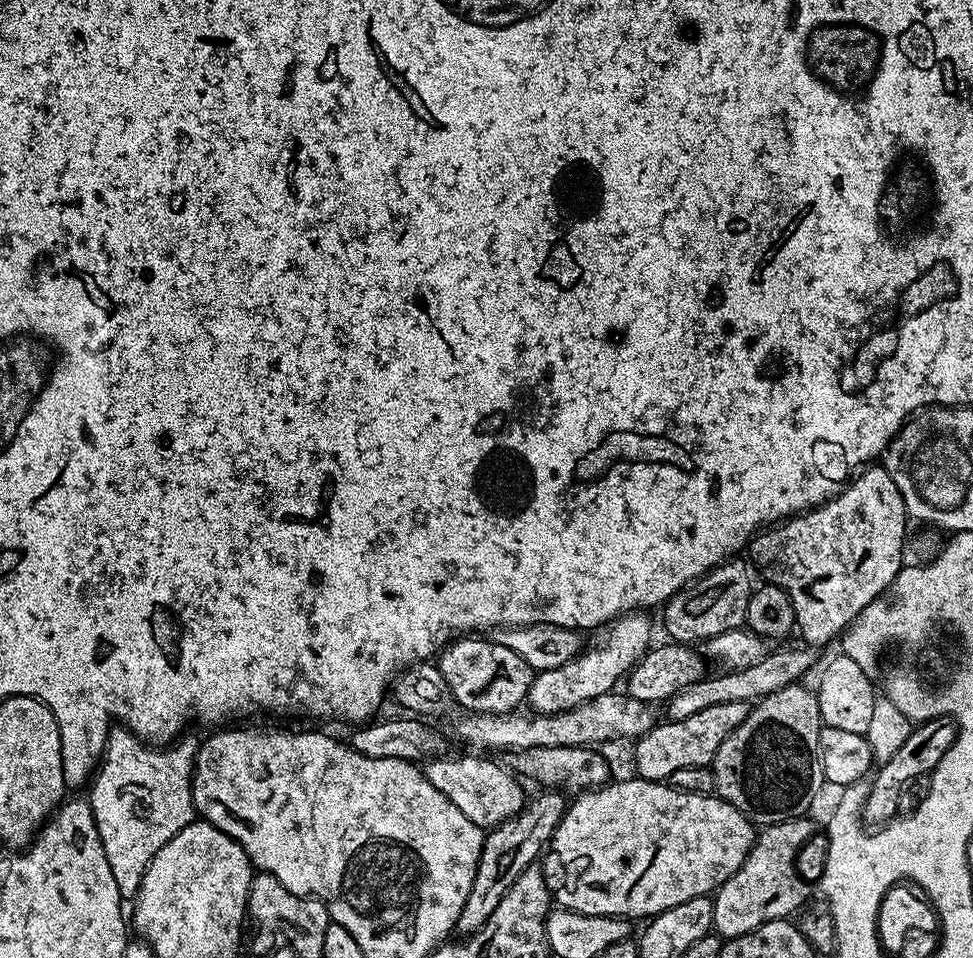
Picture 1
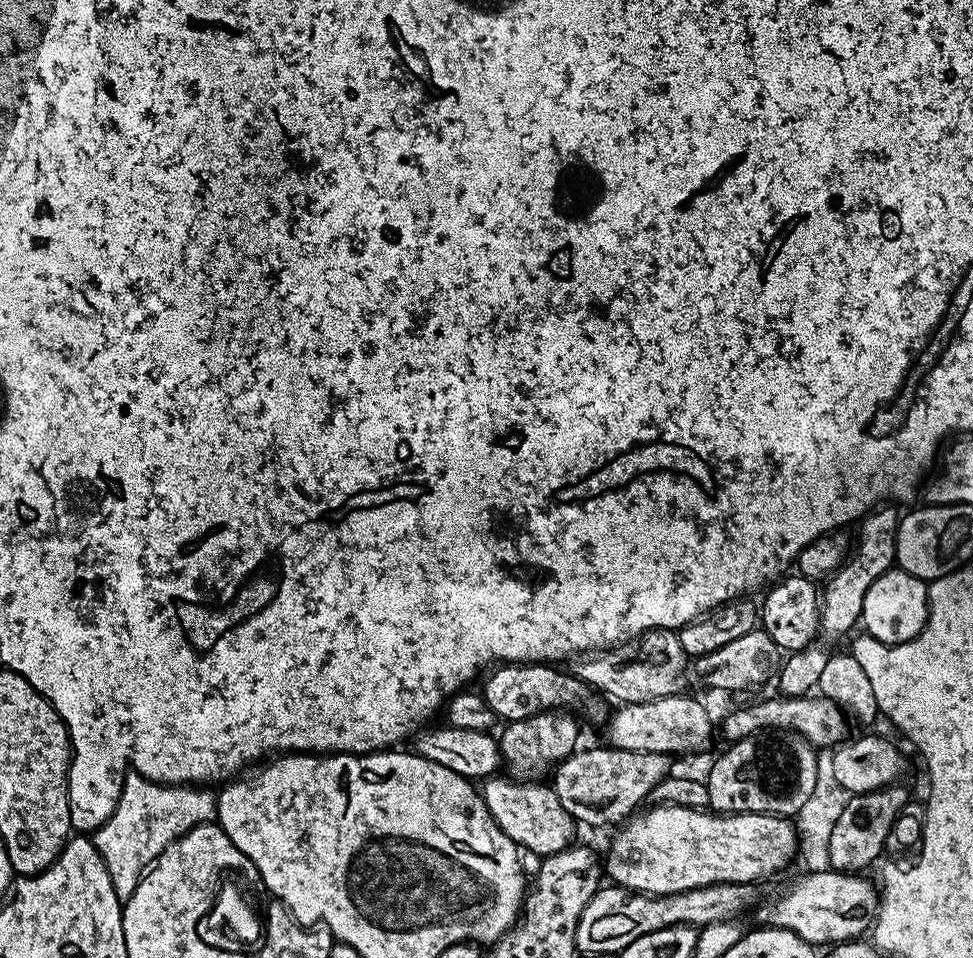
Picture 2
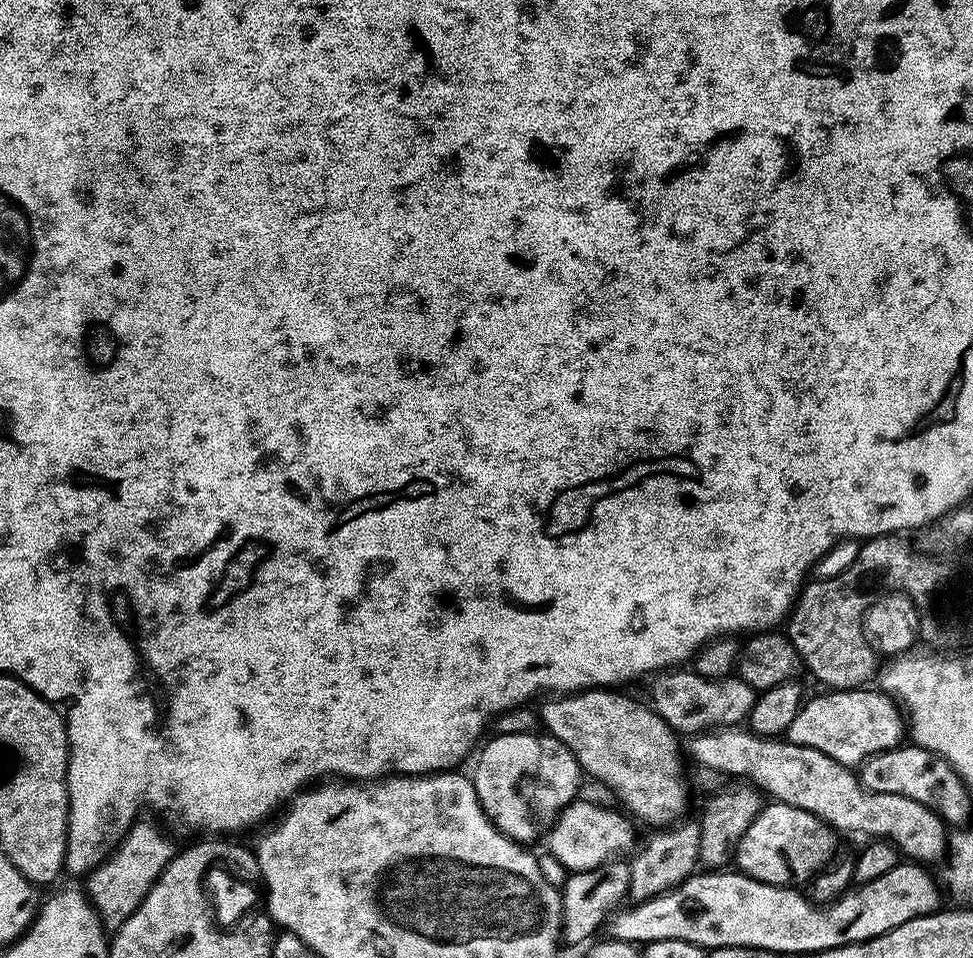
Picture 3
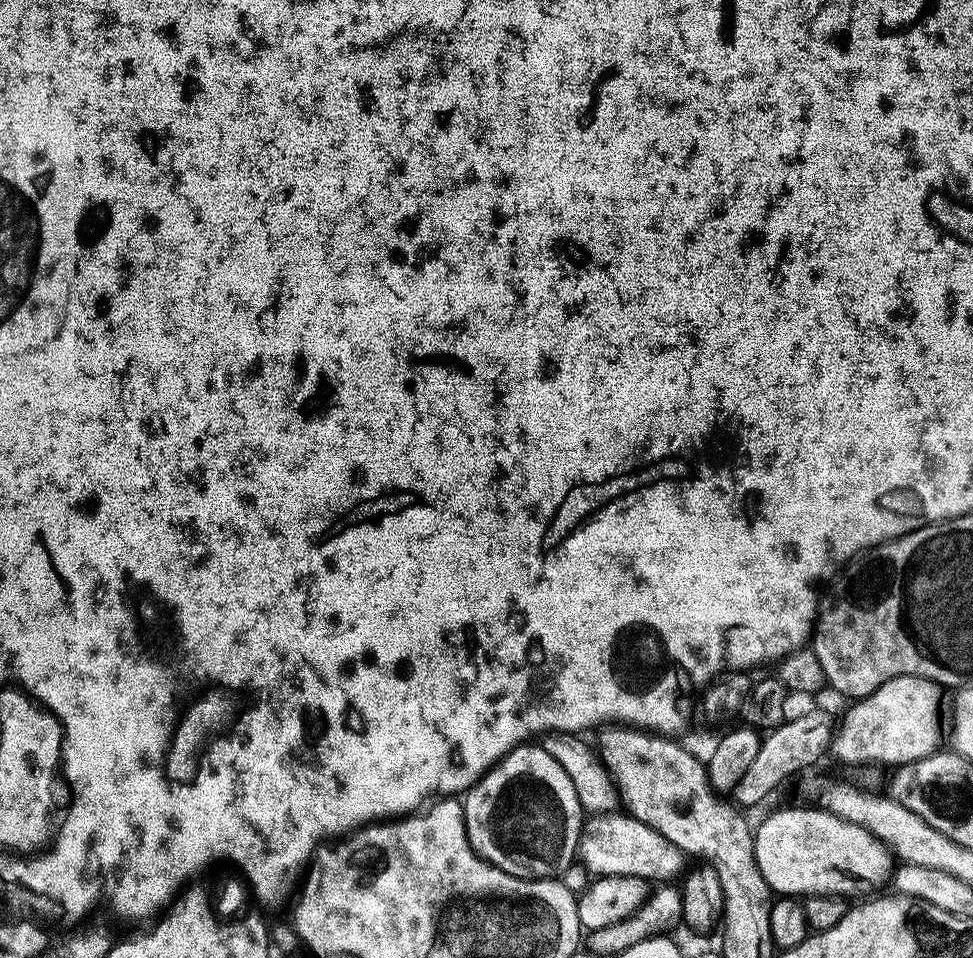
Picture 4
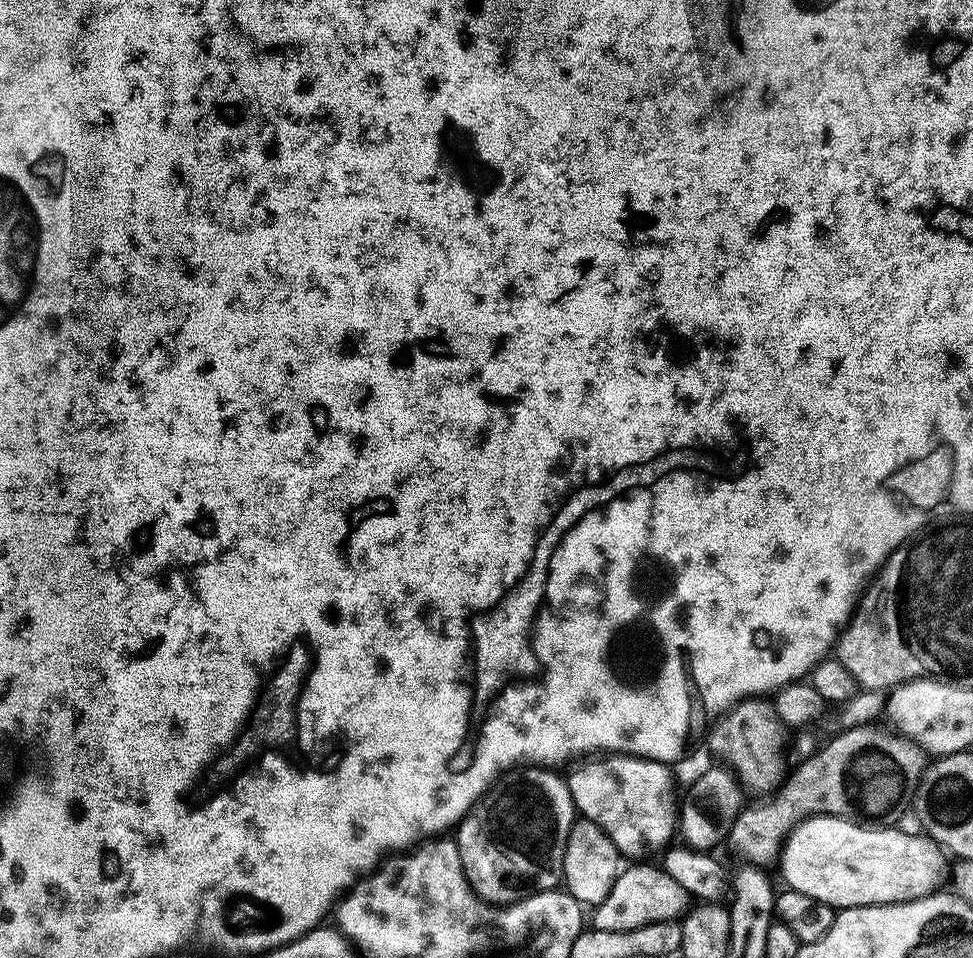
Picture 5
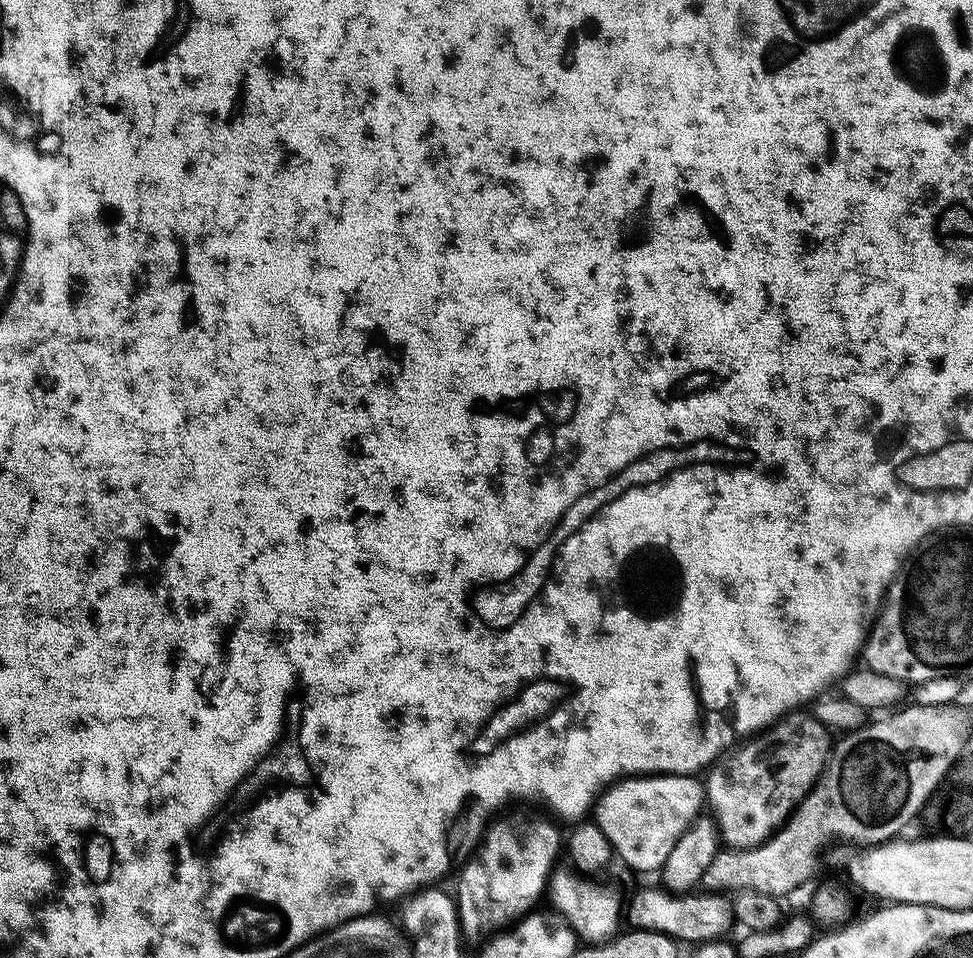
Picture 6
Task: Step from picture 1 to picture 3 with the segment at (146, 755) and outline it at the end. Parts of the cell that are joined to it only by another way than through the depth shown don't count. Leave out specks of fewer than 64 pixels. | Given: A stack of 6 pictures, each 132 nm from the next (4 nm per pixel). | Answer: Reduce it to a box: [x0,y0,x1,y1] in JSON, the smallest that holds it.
[86,820,176,932]

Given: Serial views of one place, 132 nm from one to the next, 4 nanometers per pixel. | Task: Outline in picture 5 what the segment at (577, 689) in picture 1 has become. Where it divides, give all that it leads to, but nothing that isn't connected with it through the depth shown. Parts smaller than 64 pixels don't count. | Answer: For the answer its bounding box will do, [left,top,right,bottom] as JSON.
[454,770,578,906]

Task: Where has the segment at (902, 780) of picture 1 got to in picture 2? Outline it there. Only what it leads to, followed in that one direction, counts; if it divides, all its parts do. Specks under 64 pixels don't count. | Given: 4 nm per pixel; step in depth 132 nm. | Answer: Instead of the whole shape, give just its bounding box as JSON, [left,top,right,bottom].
[829,783,908,874]

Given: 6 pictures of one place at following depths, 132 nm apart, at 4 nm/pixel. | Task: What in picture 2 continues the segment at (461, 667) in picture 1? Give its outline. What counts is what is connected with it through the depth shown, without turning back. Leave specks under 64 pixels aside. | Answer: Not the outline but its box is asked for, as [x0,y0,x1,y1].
[482,663,606,722]

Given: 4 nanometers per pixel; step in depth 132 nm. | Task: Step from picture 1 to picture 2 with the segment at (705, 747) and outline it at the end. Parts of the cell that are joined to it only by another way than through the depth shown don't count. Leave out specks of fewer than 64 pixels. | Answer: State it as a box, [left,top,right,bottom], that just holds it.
[724,694,849,750]

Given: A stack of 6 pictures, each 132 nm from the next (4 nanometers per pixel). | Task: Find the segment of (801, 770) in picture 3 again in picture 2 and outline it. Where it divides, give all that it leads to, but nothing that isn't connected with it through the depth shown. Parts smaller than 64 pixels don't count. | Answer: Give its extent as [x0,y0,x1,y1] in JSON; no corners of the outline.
[604,694,712,754]

